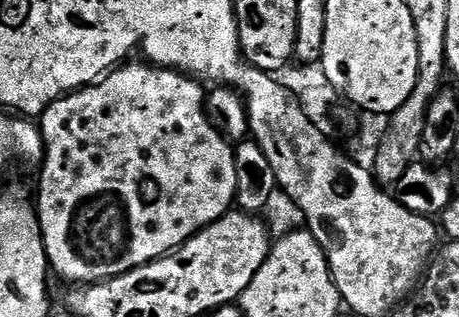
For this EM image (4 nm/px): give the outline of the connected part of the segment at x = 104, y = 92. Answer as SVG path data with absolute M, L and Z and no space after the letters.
M123 63L110 70L101 81L93 85L85 85L74 93L56 99L40 114L42 142L46 148L42 155L38 173L38 197L36 196L36 212L38 222L44 235L46 260L49 268L54 269L66 281L74 281L75 286L93 285L107 281L109 277L119 277L141 265L147 265L165 257L180 248L189 237L207 229L213 221L220 219L225 213L231 212L235 204L236 167L234 166L234 145L221 137L216 127L206 114L207 90L201 89L195 78L180 73L176 69L164 69L149 63L130 65Z

